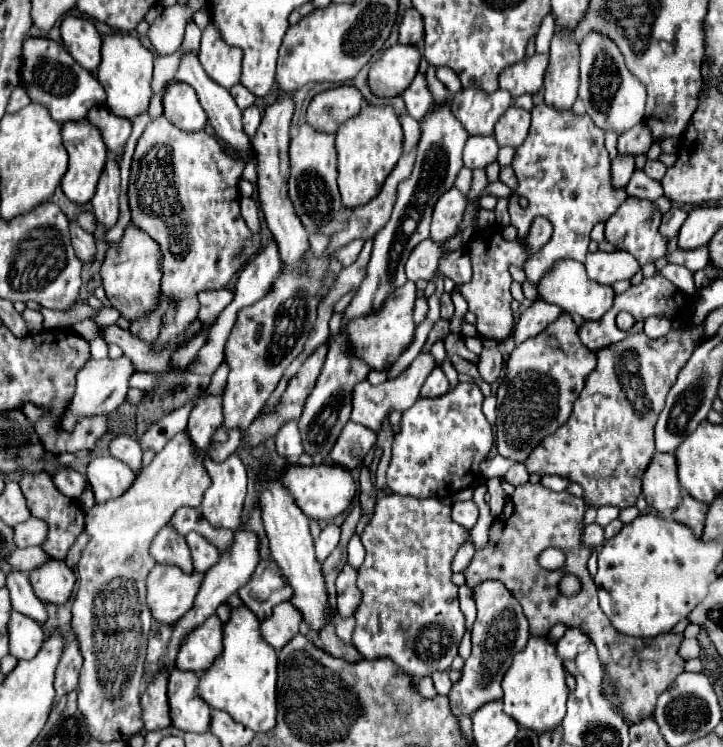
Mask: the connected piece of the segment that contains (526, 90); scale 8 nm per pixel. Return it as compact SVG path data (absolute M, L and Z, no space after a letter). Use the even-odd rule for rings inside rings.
M549 52L523 58L521 62L507 66L499 74L499 88L509 90L513 98L521 94L535 94L543 86L547 66L549 66Z

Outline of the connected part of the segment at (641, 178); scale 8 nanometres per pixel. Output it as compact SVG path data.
M635 172L627 184L627 194L653 202L659 196L663 196L663 190L661 190L661 184L657 180L647 178L645 172Z

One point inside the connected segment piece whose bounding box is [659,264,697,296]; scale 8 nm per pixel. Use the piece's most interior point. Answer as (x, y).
(682, 278)

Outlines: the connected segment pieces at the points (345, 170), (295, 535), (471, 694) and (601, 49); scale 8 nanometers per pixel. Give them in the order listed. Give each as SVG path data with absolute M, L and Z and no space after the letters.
M365 106L355 118L349 118L341 124L341 130L337 132L337 154L339 154L339 192L343 198L343 204L347 208L357 208L373 200L385 178L395 168L397 160L401 158L401 144L403 144L403 130L399 116L391 106Z
M271 478L263 484L261 492L261 516L265 524L265 532L269 536L271 556L281 568L283 576L287 578L289 586L293 588L291 604L301 612L303 620L309 624L311 634L321 634L321 630L331 622L331 608L329 608L329 592L325 586L323 564L315 556L313 536L309 532L309 518L299 510L293 496L281 488L281 484Z
M487 580L473 590L477 604L477 620L473 624L473 652L465 660L459 682L455 682L451 692L447 694L455 718L473 716L485 702L503 698L503 674L509 670L513 656L525 650L529 640L529 624L519 600L513 598L513 592L509 592L501 582L495 580Z
M589 34L581 44L581 84L579 98L585 104L587 114L601 130L613 130L623 134L625 130L637 126L645 112L645 86L633 78L623 62L623 54L601 34Z

